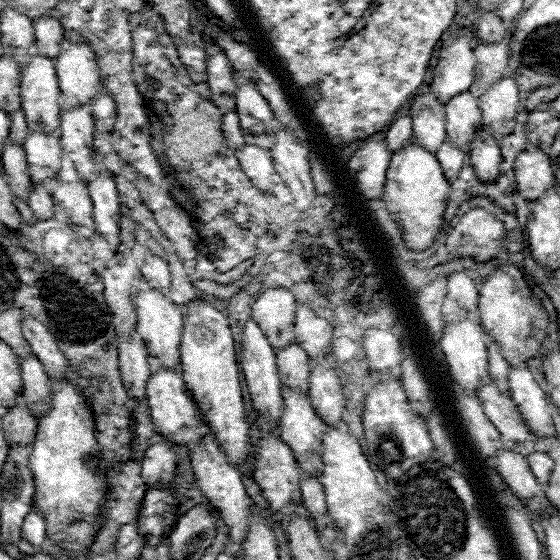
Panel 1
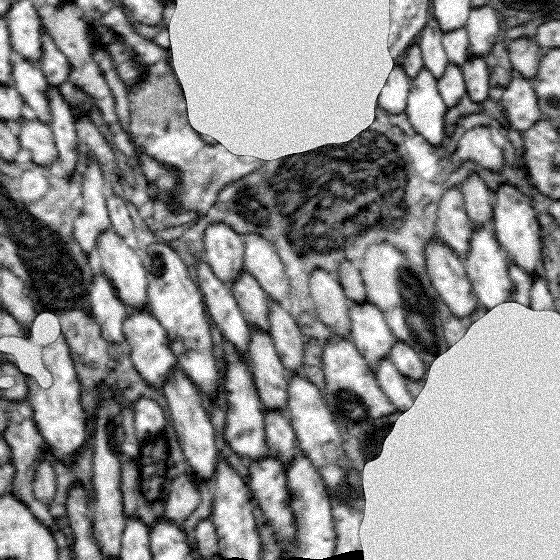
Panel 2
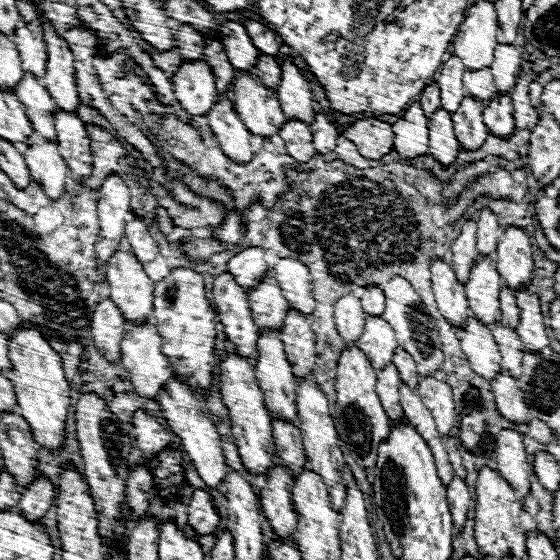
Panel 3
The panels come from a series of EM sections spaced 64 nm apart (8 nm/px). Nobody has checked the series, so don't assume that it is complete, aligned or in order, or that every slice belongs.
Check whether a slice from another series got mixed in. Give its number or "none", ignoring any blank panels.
none

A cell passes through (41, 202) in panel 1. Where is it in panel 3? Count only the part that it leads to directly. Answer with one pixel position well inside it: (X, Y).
(12, 162)

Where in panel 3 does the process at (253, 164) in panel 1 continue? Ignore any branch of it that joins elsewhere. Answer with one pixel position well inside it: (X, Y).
(234, 137)

